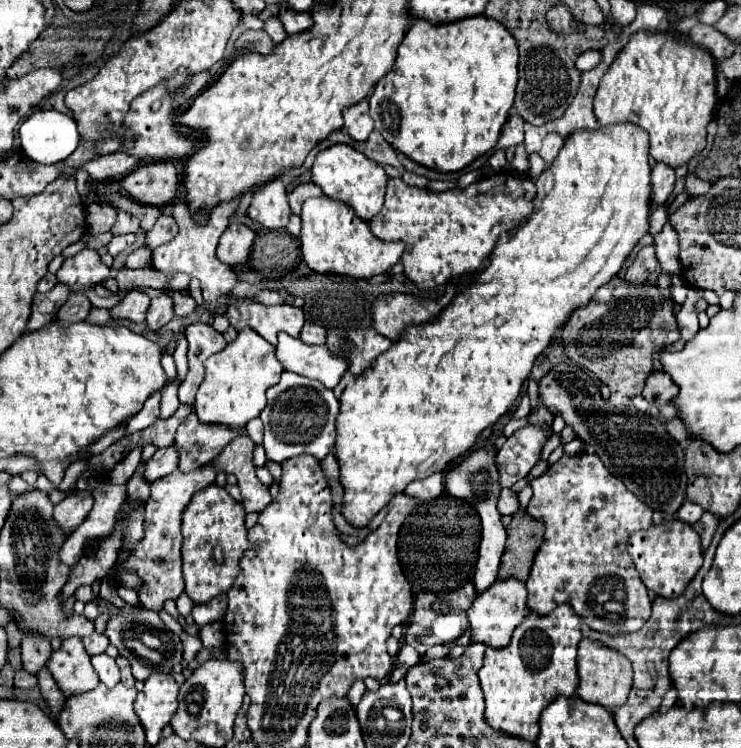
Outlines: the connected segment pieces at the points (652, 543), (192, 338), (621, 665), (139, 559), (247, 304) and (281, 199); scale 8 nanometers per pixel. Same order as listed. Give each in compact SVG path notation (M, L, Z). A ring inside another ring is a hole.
M678 519L662 521L660 525L652 525L646 531L636 531L628 541L628 553L648 591L670 599L678 597L690 579L698 573L702 567L702 551L704 549L700 545L698 533L690 525L682 525Z
M190 323L184 331L188 341L188 375L178 389L180 403L194 403L194 395L204 377L204 361L226 347L222 333L208 323Z
M594 639L580 641L580 645L578 645L578 675L580 675L580 685L578 685L576 695L584 701L600 703L608 711L614 711L628 699L628 693L632 687L630 659L622 657L622 653L602 645L600 641L594 641Z
M202 465L202 469L194 469L190 473L182 473L180 469L176 469L174 473L160 477L160 481L152 483L152 493L148 497L144 515L144 539L132 551L134 555L128 555L126 561L126 565L136 569L136 573L144 579L144 589L138 591L138 595L140 603L146 609L160 611L166 599L176 599L184 591L182 559L180 559L182 511L192 499L192 495L212 485L214 479L216 479L216 469L212 465Z
M234 299L228 309L226 317L230 325L240 331L244 327L252 327L260 337L276 345L276 335L286 331L292 337L300 335L304 325L304 311L294 305L262 305L252 299Z
M272 179L254 189L248 215L266 229L286 229L290 207L286 199L286 187L280 179Z

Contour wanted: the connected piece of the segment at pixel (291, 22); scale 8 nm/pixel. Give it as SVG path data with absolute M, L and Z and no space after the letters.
M280 3L280 15L278 15L278 19L282 21L282 25L284 25L284 29L286 29L288 35L306 31L310 27L310 23L312 23L308 11L298 13L298 11L290 9L286 3Z

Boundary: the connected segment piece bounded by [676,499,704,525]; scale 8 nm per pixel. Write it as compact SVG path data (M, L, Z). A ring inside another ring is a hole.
M686 499L686 501L682 503L682 509L678 509L678 513L676 513L676 517L692 525L692 523L696 523L696 521L700 521L700 517L702 517L702 513L704 513L704 509L702 509L700 505L694 505L692 501L688 501L688 499Z

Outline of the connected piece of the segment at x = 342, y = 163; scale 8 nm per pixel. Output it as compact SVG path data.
M330 145L322 149L312 165L312 181L324 191L324 195L348 203L358 217L368 221L374 217L382 205L384 205L384 193L386 193L386 181L388 175L384 173L382 165L374 165L364 153L358 153L358 149L350 145Z

